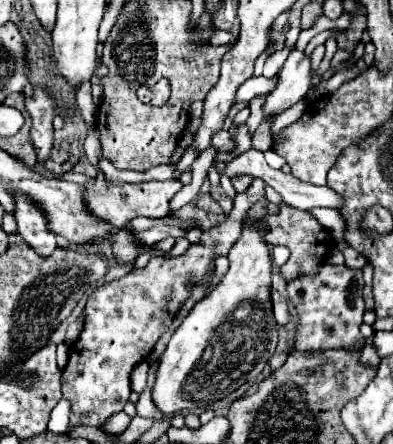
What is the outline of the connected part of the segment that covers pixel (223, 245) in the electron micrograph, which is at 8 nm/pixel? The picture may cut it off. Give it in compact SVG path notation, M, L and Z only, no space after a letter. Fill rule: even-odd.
M254 178L252 186L236 194L236 206L224 224L202 232L198 244L190 244L186 254L178 258L152 258L146 268L132 270L120 280L112 280L96 288L86 302L86 320L80 338L70 348L70 360L64 368L62 394L72 404L70 426L102 426L106 418L120 412L132 392L130 374L134 366L146 360L158 338L170 328L174 316L182 310L192 290L208 276L218 256L226 256L230 246L242 234L242 220L246 210L264 198L264 180Z

